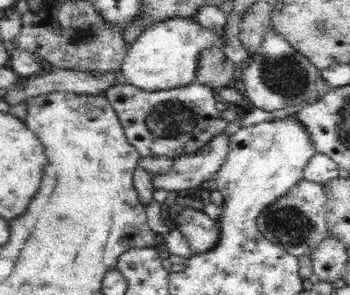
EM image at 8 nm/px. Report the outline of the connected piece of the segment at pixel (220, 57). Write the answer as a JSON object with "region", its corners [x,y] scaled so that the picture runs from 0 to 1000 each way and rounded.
{"region":[[[600,156],[574,173],[560,231],[557,271],[609,305],[663,288],[669,210],[623,159]]]}

